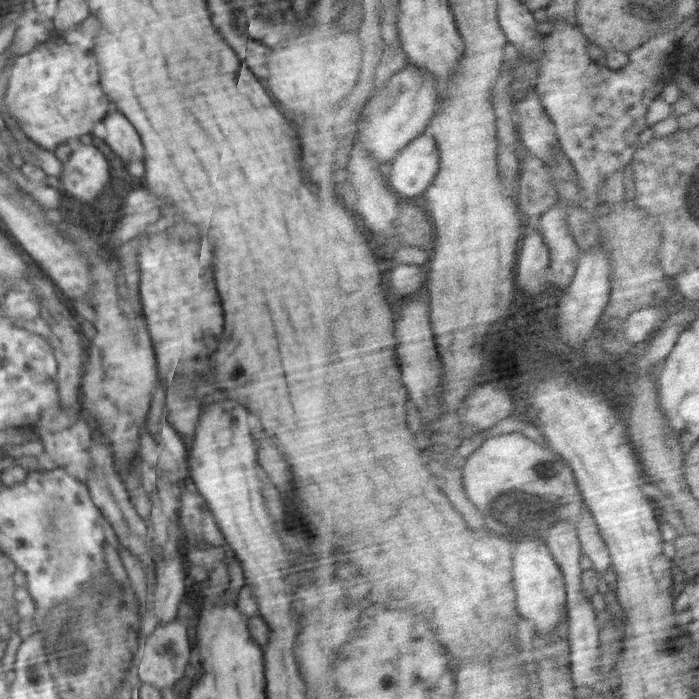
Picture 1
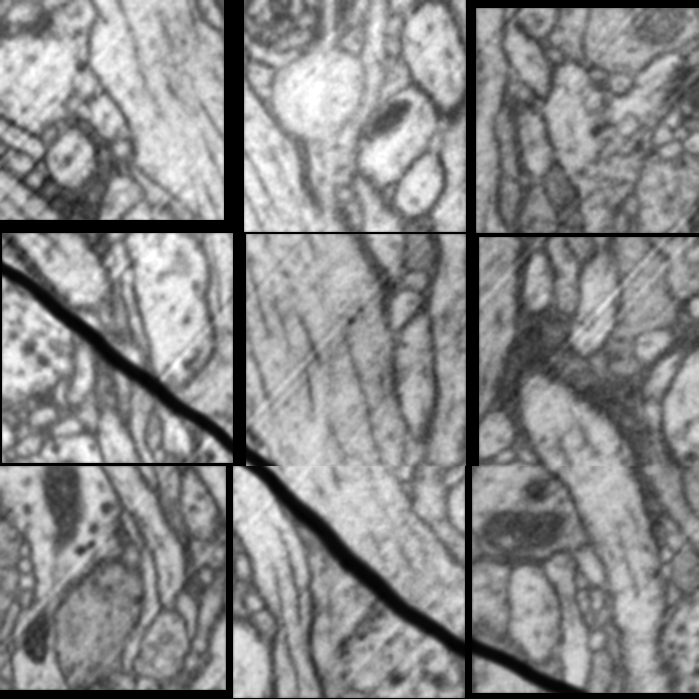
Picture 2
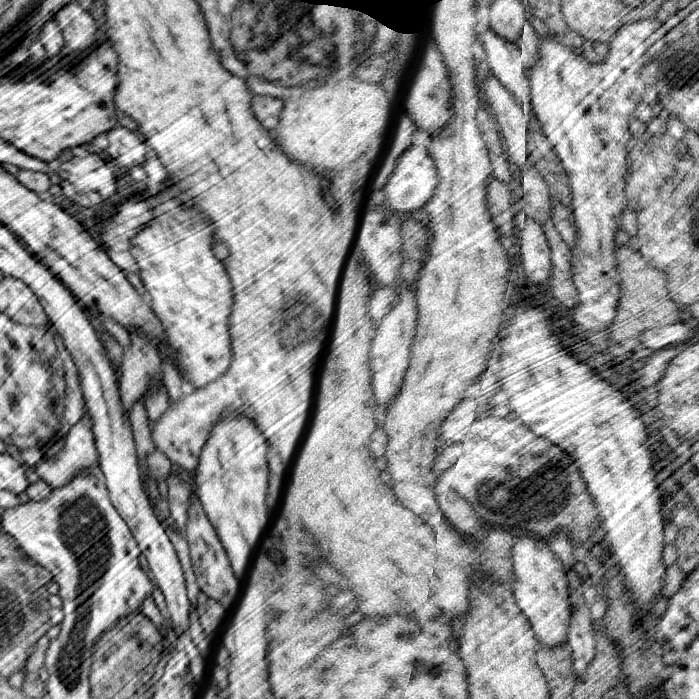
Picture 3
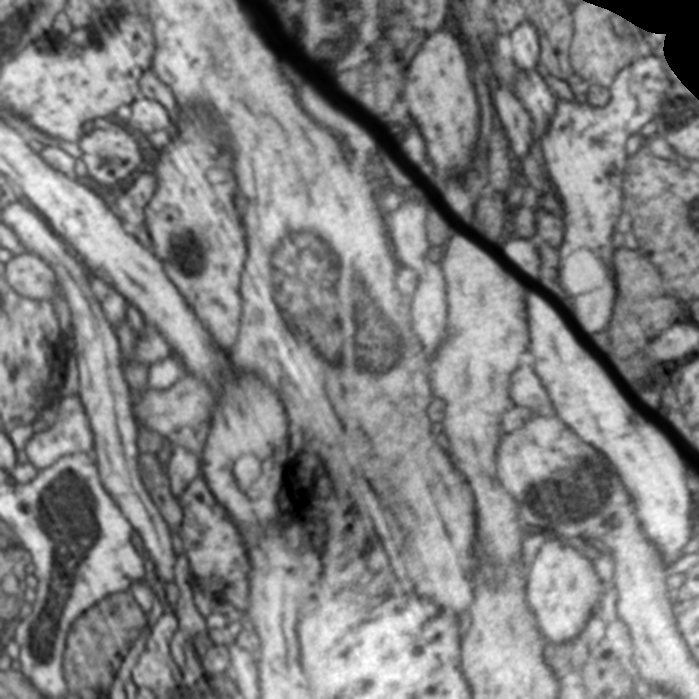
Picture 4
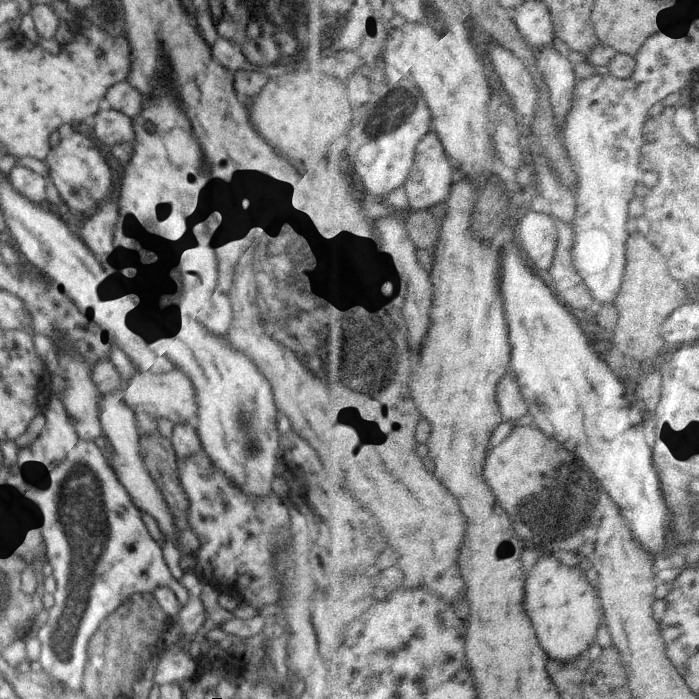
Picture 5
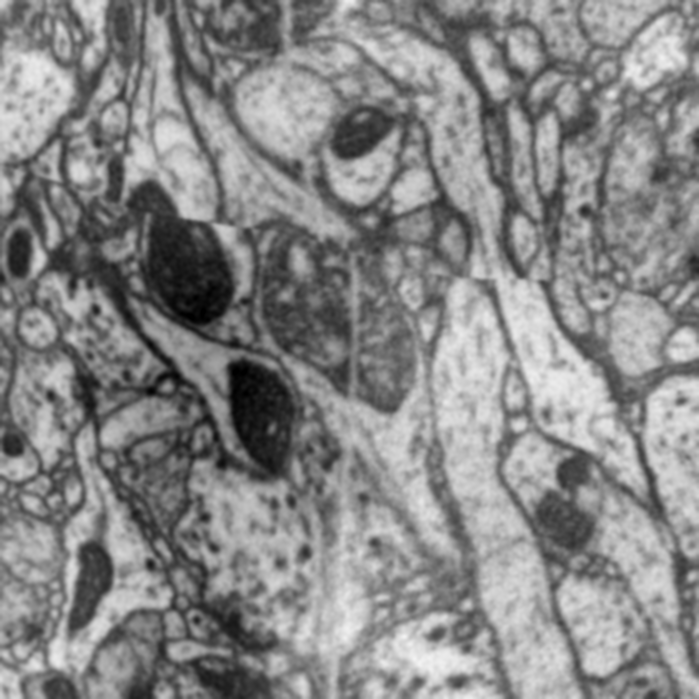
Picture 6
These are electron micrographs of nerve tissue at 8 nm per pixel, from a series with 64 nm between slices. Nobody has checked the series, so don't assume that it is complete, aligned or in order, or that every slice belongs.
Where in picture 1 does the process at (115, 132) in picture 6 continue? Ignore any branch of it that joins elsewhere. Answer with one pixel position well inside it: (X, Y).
(122, 138)

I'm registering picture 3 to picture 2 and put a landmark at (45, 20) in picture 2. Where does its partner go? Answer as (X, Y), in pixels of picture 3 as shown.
(61, 65)

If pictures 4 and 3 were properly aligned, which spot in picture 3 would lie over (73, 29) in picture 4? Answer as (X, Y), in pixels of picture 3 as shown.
(49, 62)

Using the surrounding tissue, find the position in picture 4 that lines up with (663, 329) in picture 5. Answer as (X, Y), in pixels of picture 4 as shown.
(660, 349)

